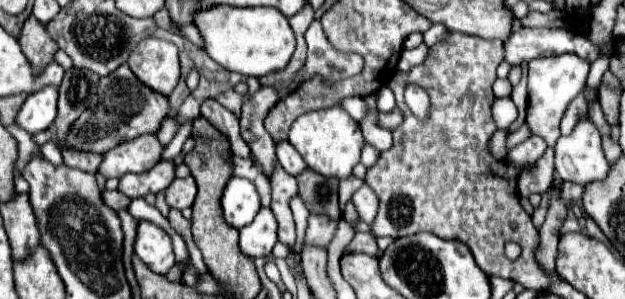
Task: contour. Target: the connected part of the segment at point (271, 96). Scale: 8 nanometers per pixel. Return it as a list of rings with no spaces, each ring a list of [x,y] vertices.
[[[262,86],[256,94],[248,96],[242,104],[242,116],[240,116],[240,132],[250,150],[254,152],[256,160],[262,164],[262,168],[270,174],[276,162],[276,148],[270,138],[270,134],[264,130],[262,120],[266,118],[268,110],[278,102],[278,94],[270,86]]]

